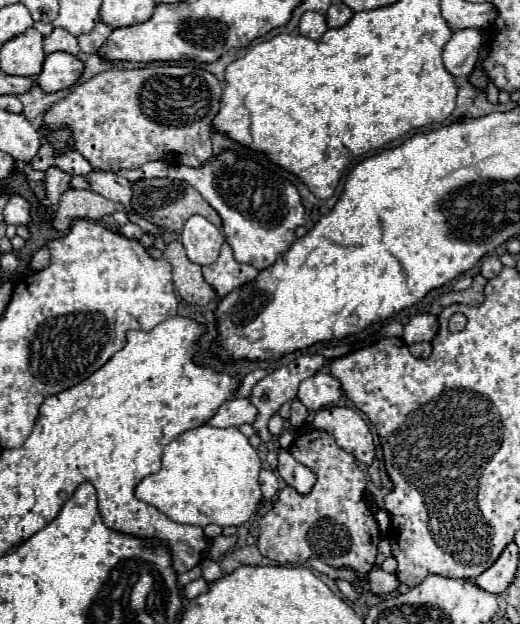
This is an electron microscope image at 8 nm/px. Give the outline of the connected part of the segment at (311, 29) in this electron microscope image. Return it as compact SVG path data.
M305 12L305 14L301 16L299 30L301 30L303 36L307 36L307 38L311 38L311 40L319 40L319 36L323 36L323 32L327 30L325 16L319 14L319 12Z

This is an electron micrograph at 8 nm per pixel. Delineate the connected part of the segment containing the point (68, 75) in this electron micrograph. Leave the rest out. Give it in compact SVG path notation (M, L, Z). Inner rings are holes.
M53 52L45 56L43 70L37 76L37 86L51 94L69 88L83 74L83 62L67 52Z

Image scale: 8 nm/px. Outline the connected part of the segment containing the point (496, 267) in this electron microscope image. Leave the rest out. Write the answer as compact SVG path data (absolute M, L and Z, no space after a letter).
M487 256L487 258L483 260L481 274L483 274L485 278L495 278L495 276L501 272L501 268L503 268L503 264L499 262L497 256Z

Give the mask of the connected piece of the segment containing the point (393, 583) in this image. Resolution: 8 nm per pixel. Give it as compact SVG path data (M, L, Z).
M375 568L369 572L369 588L373 594L389 594L395 592L399 586L399 580L395 574L387 574L381 568Z

